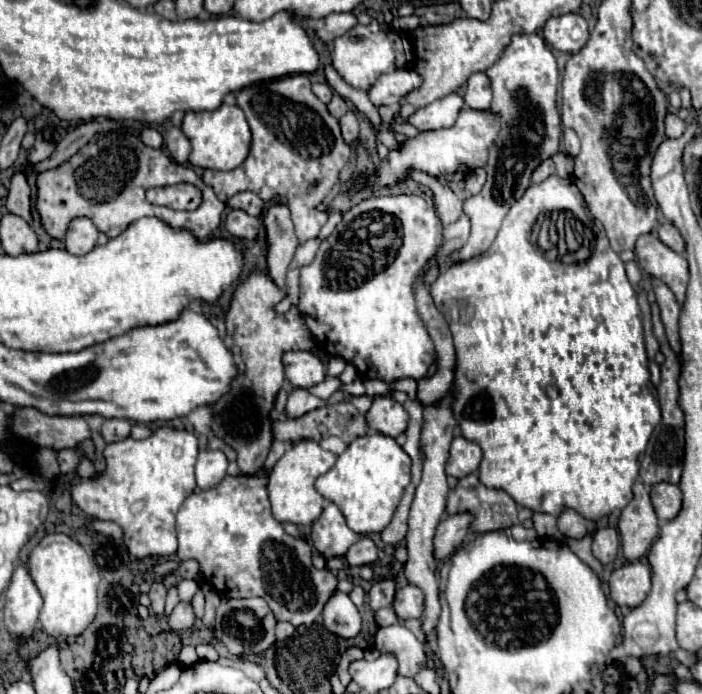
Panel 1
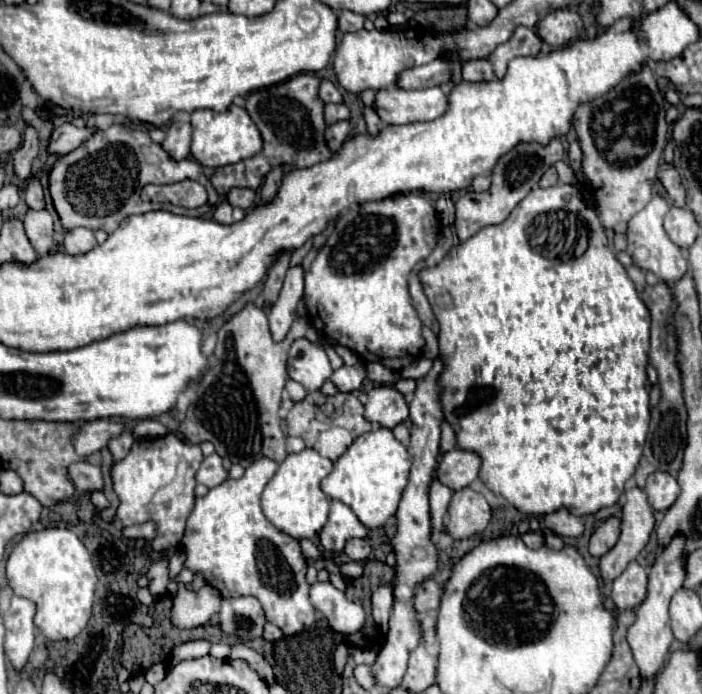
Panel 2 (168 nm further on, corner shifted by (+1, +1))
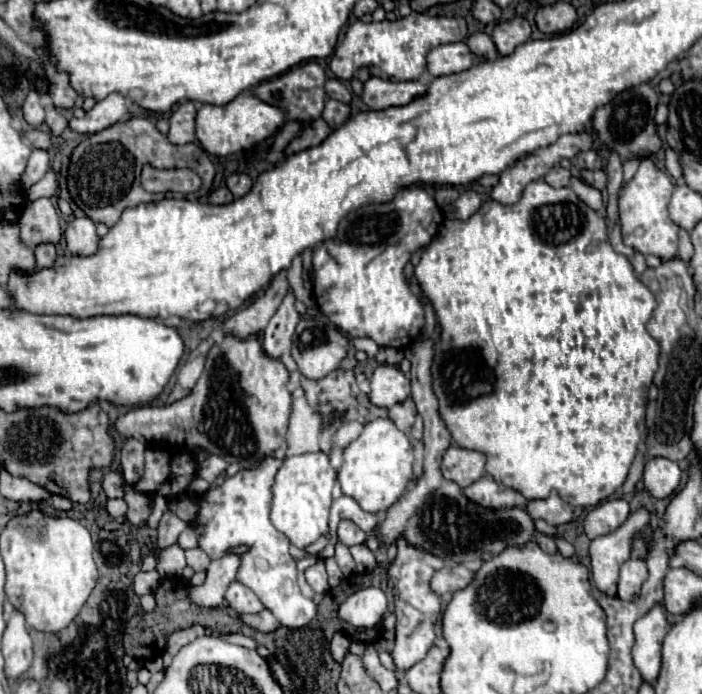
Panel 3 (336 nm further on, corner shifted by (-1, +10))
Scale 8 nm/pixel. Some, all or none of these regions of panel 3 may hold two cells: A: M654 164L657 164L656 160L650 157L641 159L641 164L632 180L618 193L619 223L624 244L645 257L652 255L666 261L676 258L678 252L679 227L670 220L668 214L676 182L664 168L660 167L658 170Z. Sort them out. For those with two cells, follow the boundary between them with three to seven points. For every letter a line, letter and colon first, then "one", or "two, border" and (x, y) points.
A: one

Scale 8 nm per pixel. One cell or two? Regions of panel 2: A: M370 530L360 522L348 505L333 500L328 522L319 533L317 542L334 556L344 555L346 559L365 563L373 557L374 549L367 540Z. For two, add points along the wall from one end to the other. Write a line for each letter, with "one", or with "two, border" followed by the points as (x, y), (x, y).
A: two, border (366, 539), (350, 538), (344, 544), (343, 554)

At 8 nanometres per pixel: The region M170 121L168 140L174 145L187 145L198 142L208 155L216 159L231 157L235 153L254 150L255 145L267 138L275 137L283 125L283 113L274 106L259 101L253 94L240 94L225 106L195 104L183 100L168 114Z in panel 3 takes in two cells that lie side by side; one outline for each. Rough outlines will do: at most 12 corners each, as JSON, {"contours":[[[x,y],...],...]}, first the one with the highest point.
{"contours":[[[253,94],[198,104],[196,142],[212,158],[274,138],[283,113]],[[183,100],[168,114],[168,140],[196,142],[198,104]]]}

